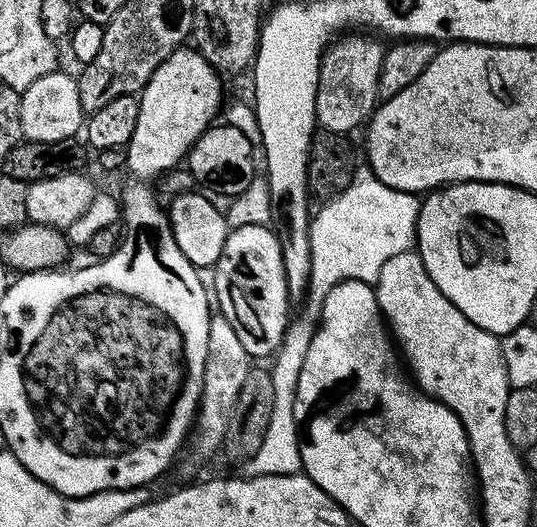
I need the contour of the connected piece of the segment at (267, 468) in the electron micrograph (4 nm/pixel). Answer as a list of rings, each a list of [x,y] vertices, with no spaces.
[[[368,167],[358,168],[353,181],[339,196],[332,197],[320,206],[321,210],[312,214],[309,222],[310,237],[310,281],[308,293],[300,306],[301,314],[294,316],[285,329],[285,337],[271,357],[272,386],[274,387],[274,409],[271,411],[270,425],[266,438],[259,451],[247,464],[250,474],[295,473],[301,469],[301,440],[297,438],[297,424],[293,414],[295,391],[299,383],[299,371],[303,371],[303,359],[307,355],[307,347],[311,347],[311,339],[317,334],[317,322],[321,320],[321,308],[331,291],[344,281],[368,281],[375,283],[379,279],[379,271],[383,271],[383,263],[391,259],[391,255],[408,253],[414,248],[417,239],[417,216],[421,210],[421,201],[416,193],[404,193],[395,187],[387,187],[373,175]]]

